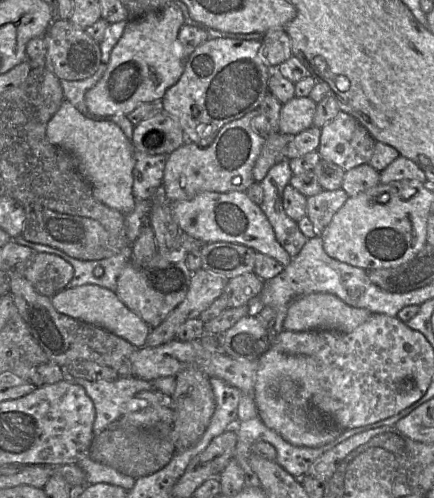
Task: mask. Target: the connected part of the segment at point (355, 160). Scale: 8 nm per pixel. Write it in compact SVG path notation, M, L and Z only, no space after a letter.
M339 111L334 119L321 128L317 153L322 160L348 171L368 163L376 140L352 115Z

